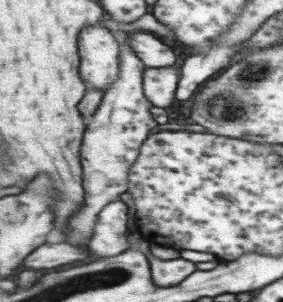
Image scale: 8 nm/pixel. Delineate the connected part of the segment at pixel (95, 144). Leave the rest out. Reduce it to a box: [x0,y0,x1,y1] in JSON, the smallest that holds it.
[64,31,158,247]

